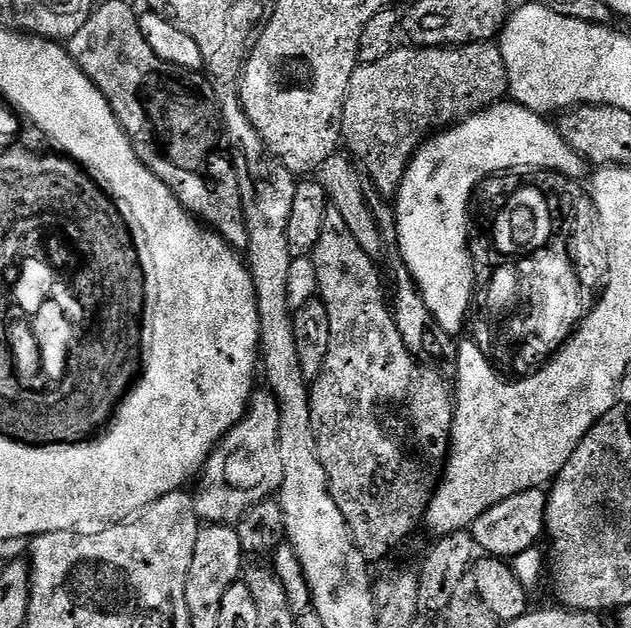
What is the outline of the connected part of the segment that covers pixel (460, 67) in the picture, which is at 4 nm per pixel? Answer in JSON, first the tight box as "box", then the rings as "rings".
{"box":[342,42,509,201],"rings":[[[494,42],[467,43],[463,47],[406,46],[390,51],[388,55],[381,57],[381,61],[356,66],[343,102],[342,142],[345,147],[347,143],[346,150],[365,175],[367,170],[367,175],[371,178],[370,186],[387,201],[398,196],[407,166],[411,164],[411,156],[419,150],[428,136],[491,107],[500,102],[509,91],[507,66],[501,49]]]}

